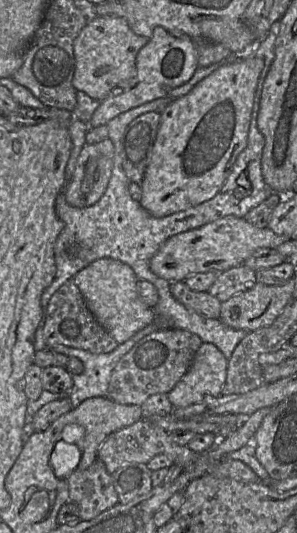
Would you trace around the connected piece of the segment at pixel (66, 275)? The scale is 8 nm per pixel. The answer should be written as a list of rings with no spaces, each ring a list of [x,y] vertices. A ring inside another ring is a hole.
[[[276,29],[274,31],[269,31],[269,33],[260,41],[257,41],[256,45],[254,46],[253,49],[249,50],[248,52],[243,52],[240,54],[231,54],[228,58],[207,66],[207,67],[198,67],[193,74],[192,78],[183,84],[180,87],[171,89],[167,93],[167,97],[165,98],[160,98],[153,100],[151,102],[142,104],[138,107],[132,108],[122,114],[119,114],[112,120],[110,120],[106,126],[108,129],[108,138],[112,141],[114,145],[114,156],[113,156],[113,164],[112,164],[112,169],[111,169],[111,176],[109,178],[109,182],[107,185],[107,188],[100,198],[100,200],[95,203],[92,206],[85,207],[85,208],[77,208],[69,205],[65,199],[65,193],[64,193],[64,188],[63,190],[58,194],[55,202],[55,210],[58,218],[63,222],[64,227],[61,233],[58,235],[57,240],[55,242],[54,246],[54,259],[55,259],[55,264],[56,264],[56,274],[51,282],[51,284],[44,290],[41,296],[41,321],[43,318],[43,322],[45,323],[45,316],[47,312],[47,307],[49,304],[49,301],[52,297],[52,295],[68,280],[71,280],[74,278],[74,276],[83,268],[85,268],[87,265],[92,263],[93,261],[100,259],[100,258],[112,258],[119,260],[123,262],[124,264],[128,265],[131,267],[137,278],[141,280],[148,280],[154,283],[156,286],[156,289],[160,289],[161,292],[161,297],[162,297],[162,303],[163,303],[163,294],[165,297],[169,298],[169,292],[170,290],[170,282],[168,280],[165,280],[163,278],[158,277],[155,275],[151,269],[150,269],[150,260],[151,258],[156,254],[156,252],[160,249],[160,247],[172,236],[186,232],[188,230],[192,230],[195,228],[199,228],[207,223],[213,222],[215,220],[218,220],[220,218],[223,218],[225,216],[236,216],[240,218],[244,218],[245,215],[254,207],[258,206],[260,203],[262,203],[271,193],[270,189],[268,188],[267,184],[264,181],[263,175],[262,175],[262,169],[261,169],[261,158],[262,158],[262,153],[263,149],[265,146],[265,138],[262,135],[262,133],[259,131],[258,126],[257,126],[257,118],[258,118],[258,111],[260,107],[260,98],[262,94],[262,89],[264,85],[265,78],[267,76],[267,73],[270,69],[270,66],[275,58],[275,41],[276,41]],[[247,56],[256,56],[258,58],[262,58],[264,60],[264,67],[263,70],[259,76],[256,92],[255,92],[255,97],[254,97],[254,104],[253,104],[253,110],[251,114],[251,122],[250,122],[250,128],[248,131],[248,140],[247,140],[247,146],[245,149],[238,155],[235,163],[233,164],[231,168],[231,172],[228,175],[225,183],[221,187],[220,191],[210,200],[207,200],[201,204],[198,204],[194,207],[188,208],[186,210],[176,212],[164,217],[154,217],[152,216],[147,210],[145,210],[139,203],[139,201],[133,199],[129,193],[129,179],[126,176],[126,173],[124,171],[124,168],[122,168],[122,162],[121,162],[121,140],[122,136],[125,132],[126,127],[138,116],[148,113],[148,112],[159,112],[161,113],[166,106],[168,106],[173,99],[179,98],[181,96],[186,95],[189,93],[192,88],[198,84],[200,81],[202,81],[205,77],[210,75],[212,72],[217,70],[219,67],[226,65],[226,64],[231,64],[234,63],[242,57],[247,57]],[[245,173],[247,175],[247,178],[250,182],[250,188],[247,191],[241,190],[244,194],[242,195],[241,198],[236,196],[236,191],[239,189],[237,185],[237,178],[242,174]],[[72,243],[78,243],[83,249],[81,252],[78,254],[77,257],[70,257],[68,254],[68,248]]]

